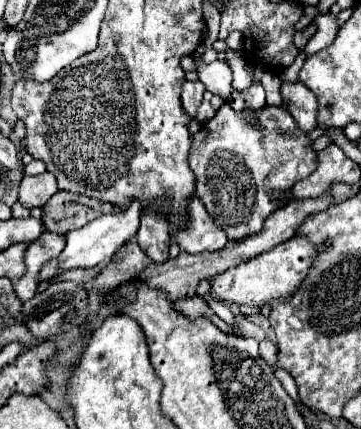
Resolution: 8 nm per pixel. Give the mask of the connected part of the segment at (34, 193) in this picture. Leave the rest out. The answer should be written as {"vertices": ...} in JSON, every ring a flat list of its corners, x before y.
{"vertices":[[43,172,39,176,25,176,19,184,19,204,25,208,41,208,55,192,57,182,51,172]]}

